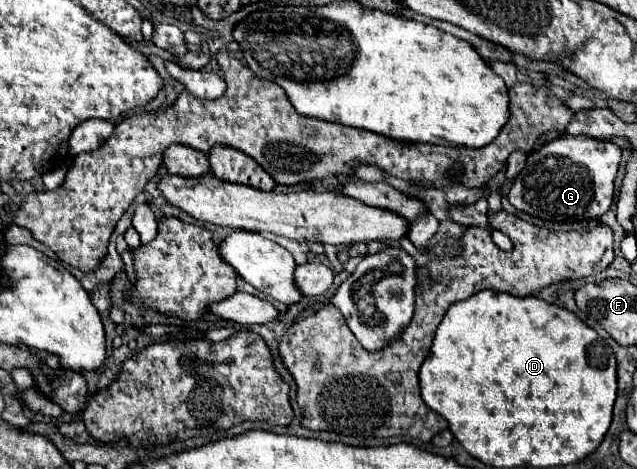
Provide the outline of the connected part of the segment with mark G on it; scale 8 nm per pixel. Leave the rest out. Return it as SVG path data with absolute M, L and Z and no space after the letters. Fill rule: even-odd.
M564 134L564 138L556 138L528 156L526 166L522 168L522 172L516 176L516 180L512 182L512 186L508 190L508 200L516 210L542 218L542 220L550 220L550 222L596 220L598 216L608 212L608 208L612 204L618 162L620 162L620 148L614 142L596 140L596 138L588 138L588 136Z

